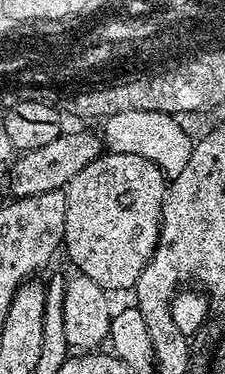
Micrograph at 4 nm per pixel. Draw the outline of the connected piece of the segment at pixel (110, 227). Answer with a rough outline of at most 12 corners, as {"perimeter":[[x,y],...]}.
{"perimeter":[[102,153],[64,191],[63,250],[106,292],[156,250],[166,171]]}

